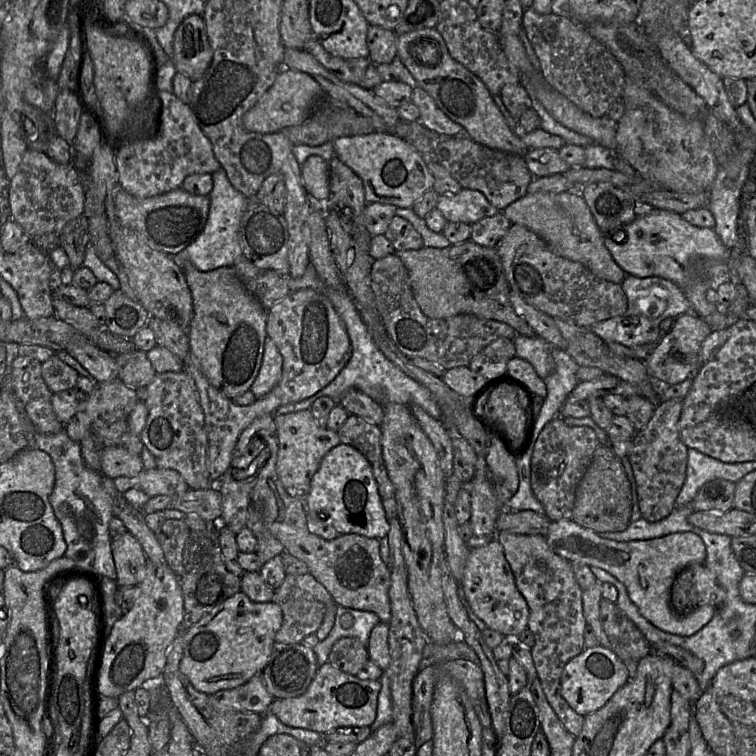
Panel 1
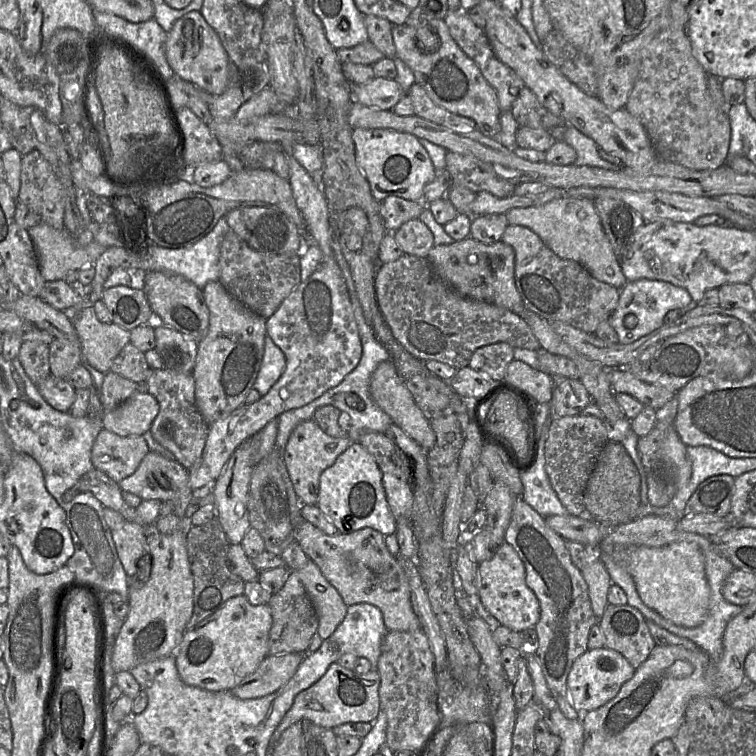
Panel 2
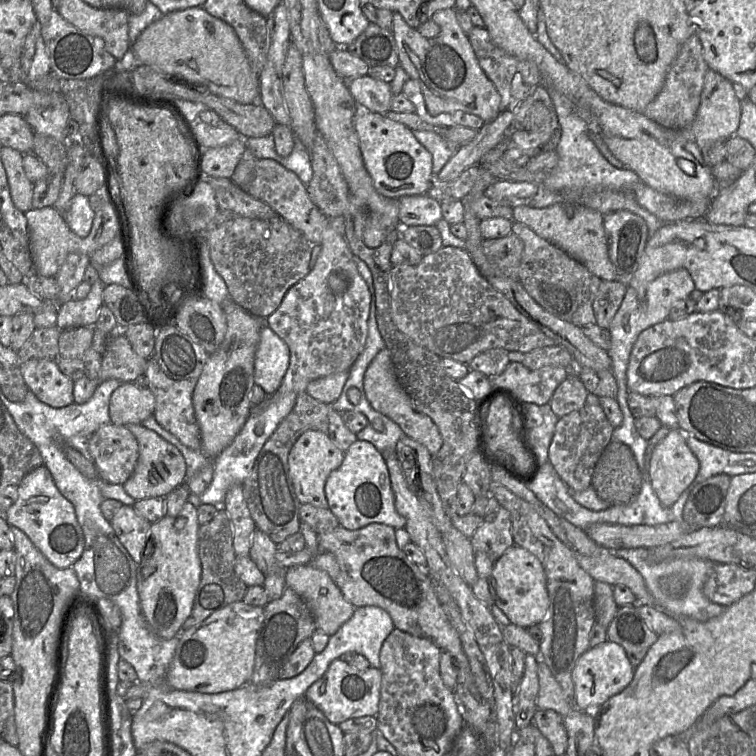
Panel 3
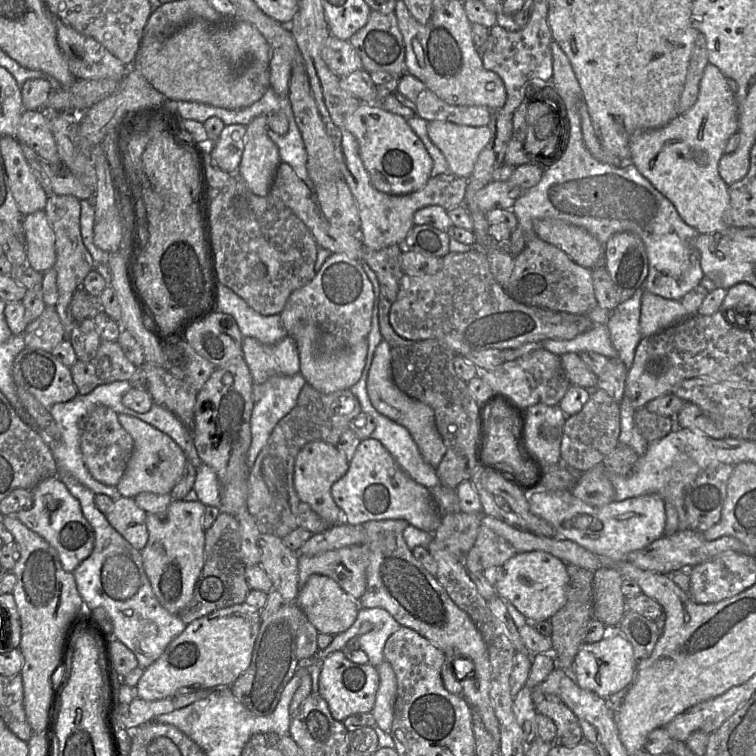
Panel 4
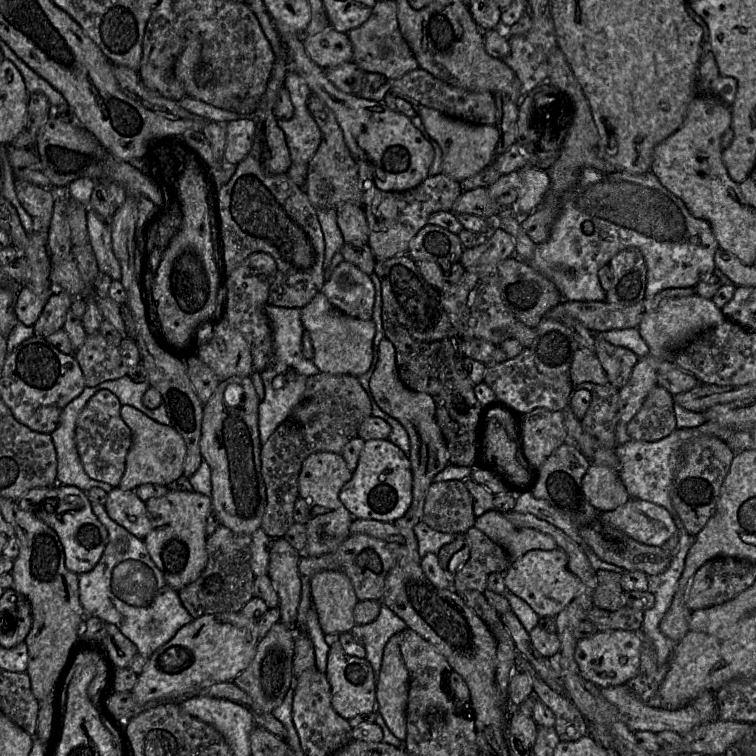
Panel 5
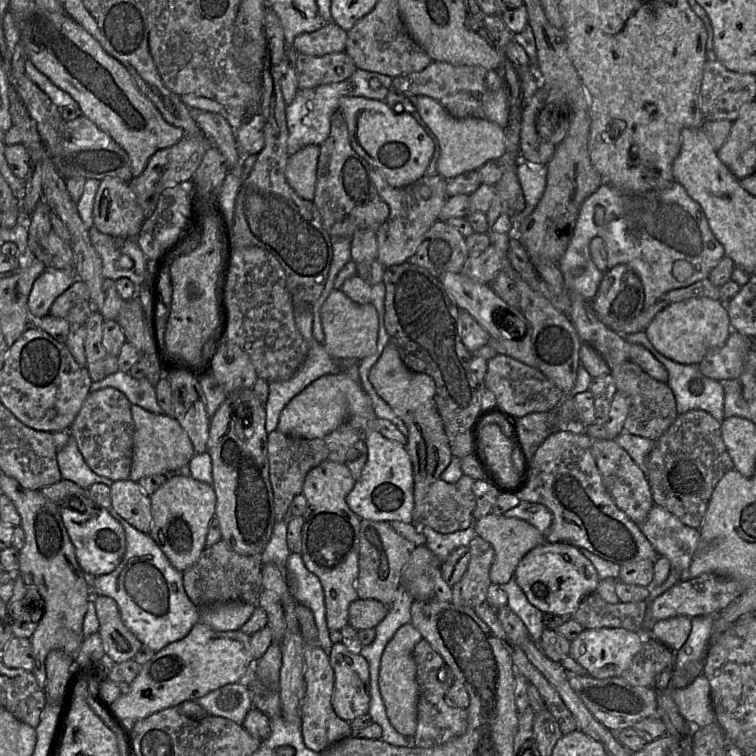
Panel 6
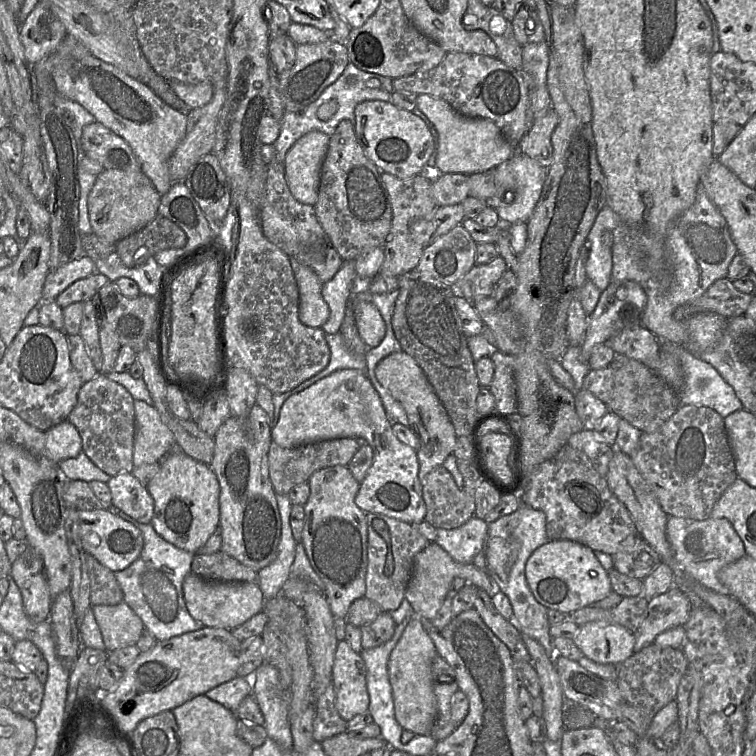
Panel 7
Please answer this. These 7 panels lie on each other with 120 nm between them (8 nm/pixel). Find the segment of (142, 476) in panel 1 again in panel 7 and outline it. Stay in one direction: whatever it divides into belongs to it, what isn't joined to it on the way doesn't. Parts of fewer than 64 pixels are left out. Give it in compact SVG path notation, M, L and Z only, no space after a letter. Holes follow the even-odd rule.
M134 400L133 405L135 411L133 466L160 462L177 448L173 433L162 422L153 405L142 400Z

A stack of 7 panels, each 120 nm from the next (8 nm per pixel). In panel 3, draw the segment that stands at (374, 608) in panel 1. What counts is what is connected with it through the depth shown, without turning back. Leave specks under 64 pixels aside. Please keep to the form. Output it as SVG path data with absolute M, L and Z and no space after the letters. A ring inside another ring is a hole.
M372 523L357 530L348 530L341 526L333 530L317 533L319 552L331 553L335 556L340 573L335 584L344 598L355 608L364 606L377 606L386 611L393 622L394 628L413 636L427 639L442 651L447 651L454 664L454 658L462 655L462 667L457 667L457 681L461 685L473 685L473 676L470 672L469 662L465 655L459 636L449 623L432 587L431 577L425 567L420 567L408 559L396 543L395 530L391 526Z

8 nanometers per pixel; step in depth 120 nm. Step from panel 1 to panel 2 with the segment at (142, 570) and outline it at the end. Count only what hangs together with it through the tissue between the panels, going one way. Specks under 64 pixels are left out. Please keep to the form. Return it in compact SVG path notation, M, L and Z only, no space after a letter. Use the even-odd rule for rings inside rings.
M125 521L122 527L111 532L126 574L129 577L135 576L141 564L145 570L147 563L142 561L142 557L149 554L147 528L138 523Z

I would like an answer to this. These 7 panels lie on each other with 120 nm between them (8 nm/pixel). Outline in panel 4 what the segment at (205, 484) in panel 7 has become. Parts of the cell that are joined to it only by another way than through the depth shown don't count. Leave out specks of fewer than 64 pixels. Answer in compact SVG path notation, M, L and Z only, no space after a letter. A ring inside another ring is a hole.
M172 500L162 515L147 513L148 541L141 551L144 571L159 603L178 614L192 599L204 566L205 530L202 517L206 506L197 501Z

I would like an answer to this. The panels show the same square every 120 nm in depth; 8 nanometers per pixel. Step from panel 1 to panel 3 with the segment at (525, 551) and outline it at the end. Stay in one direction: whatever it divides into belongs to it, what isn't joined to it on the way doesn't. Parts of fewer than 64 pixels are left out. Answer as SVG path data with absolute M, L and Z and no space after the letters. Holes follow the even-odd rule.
M492 481L490 493L510 513L514 544L535 555L544 567L549 608L544 619L538 624L543 635L539 658L549 667L566 697L574 703L572 671L578 658L590 648L589 635L596 622L595 581L579 565L574 552L554 534L546 520L531 504Z

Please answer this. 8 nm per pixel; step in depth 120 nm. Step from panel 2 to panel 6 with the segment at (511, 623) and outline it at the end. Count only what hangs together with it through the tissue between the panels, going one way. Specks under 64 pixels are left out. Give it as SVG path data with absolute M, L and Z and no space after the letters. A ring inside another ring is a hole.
M548 541L524 555L514 571L514 578L532 605L544 613L560 616L571 616L587 595L596 592L600 581L595 566L578 547Z

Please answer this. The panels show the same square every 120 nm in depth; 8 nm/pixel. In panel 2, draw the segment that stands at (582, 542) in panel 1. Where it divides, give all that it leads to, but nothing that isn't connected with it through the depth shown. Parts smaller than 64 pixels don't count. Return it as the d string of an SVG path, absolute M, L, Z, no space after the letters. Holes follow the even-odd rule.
M675 542L661 547L619 545L610 557L632 577L642 601L664 619L687 628L697 627L707 619L710 587L704 554L697 544Z

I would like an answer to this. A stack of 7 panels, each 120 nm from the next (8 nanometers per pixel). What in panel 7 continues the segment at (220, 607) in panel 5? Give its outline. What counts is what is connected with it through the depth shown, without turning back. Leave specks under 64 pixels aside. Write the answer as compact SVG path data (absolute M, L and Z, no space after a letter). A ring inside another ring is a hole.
M221 550L213 554L195 554L191 572L207 581L258 583L258 571Z

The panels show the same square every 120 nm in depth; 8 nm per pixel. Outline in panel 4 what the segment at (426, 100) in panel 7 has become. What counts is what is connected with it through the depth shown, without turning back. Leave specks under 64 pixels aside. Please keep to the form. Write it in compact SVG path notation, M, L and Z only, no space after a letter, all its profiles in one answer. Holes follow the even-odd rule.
M440 120L428 122L427 133L446 158L449 172L465 178L471 176L480 152L491 138L488 126L472 127Z

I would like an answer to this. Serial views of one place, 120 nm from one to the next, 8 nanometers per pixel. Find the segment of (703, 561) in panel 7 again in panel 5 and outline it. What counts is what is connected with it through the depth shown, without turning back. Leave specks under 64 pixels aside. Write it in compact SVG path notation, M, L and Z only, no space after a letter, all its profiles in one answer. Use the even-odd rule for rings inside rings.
M629 499L614 510L601 512L600 520L651 546L662 546L677 533L677 527L664 507L640 499Z

